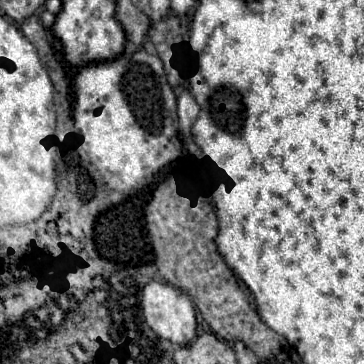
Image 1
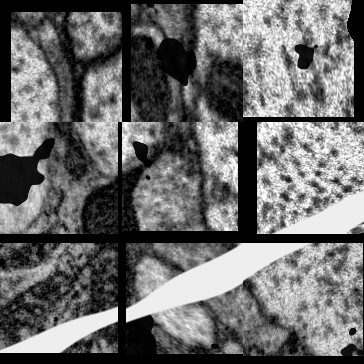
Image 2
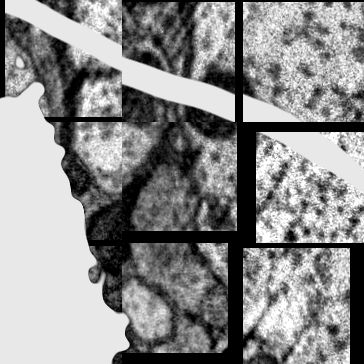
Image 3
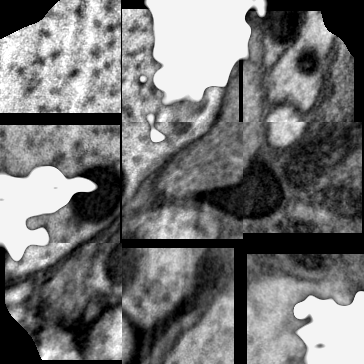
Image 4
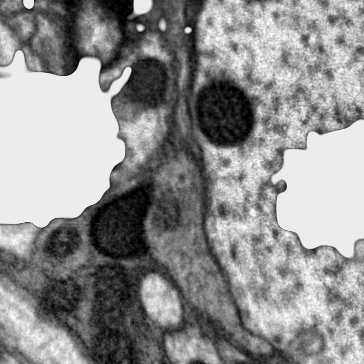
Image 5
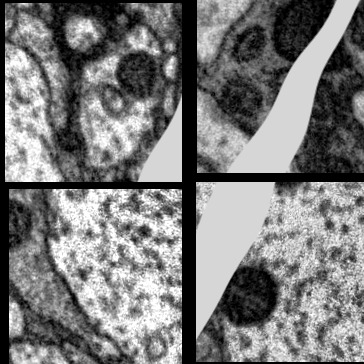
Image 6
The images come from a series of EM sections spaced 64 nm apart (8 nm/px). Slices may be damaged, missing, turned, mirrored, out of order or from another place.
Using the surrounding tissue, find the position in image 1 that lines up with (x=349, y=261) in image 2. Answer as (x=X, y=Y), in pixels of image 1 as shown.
(x=352, y=271)

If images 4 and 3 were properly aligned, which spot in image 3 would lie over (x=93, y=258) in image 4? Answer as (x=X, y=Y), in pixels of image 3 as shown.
(x=169, y=50)

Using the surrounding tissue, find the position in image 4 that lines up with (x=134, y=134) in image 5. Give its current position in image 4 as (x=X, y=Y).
(x=165, y=231)

